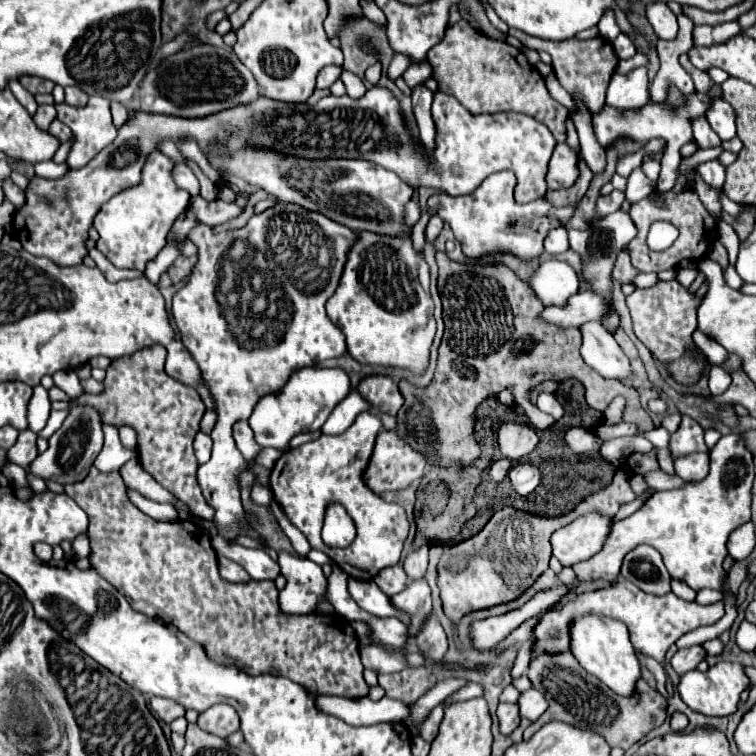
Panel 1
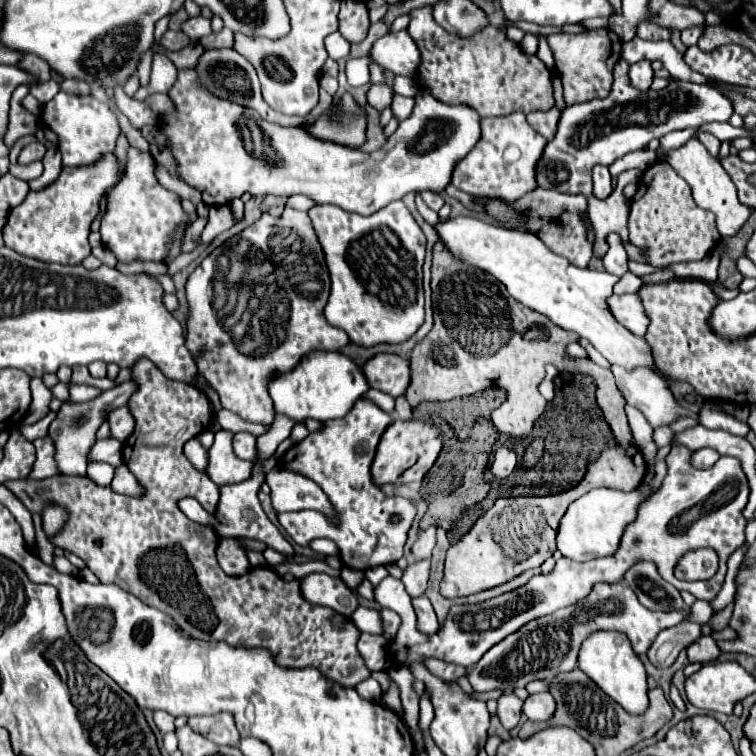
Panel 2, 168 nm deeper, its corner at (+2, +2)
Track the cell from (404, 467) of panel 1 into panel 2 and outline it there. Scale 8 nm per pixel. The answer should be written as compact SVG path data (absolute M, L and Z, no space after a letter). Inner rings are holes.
M396 420L392 422L386 432L382 434L382 440L378 444L374 462L372 462L372 478L378 486L382 484L396 484L398 478L410 470L416 464L416 470L420 472L420 478L432 468L434 460L438 458L442 448L442 432L436 428L430 420Z

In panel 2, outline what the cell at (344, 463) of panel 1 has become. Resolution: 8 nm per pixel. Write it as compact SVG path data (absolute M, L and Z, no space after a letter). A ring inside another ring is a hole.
M360 398L344 418L322 422L320 430L294 444L288 450L286 458L280 460L280 466L314 480L328 494L328 500L338 516L338 524L332 524L326 514L318 510L280 514L278 518L282 528L296 544L308 546L314 538L330 538L336 542L342 562L354 570L392 564L402 556L406 534L416 516L416 506L408 498L386 496L370 476L370 464L376 446L390 422L390 414L380 410L372 400ZM392 514L400 514L402 520L398 524L390 524Z

